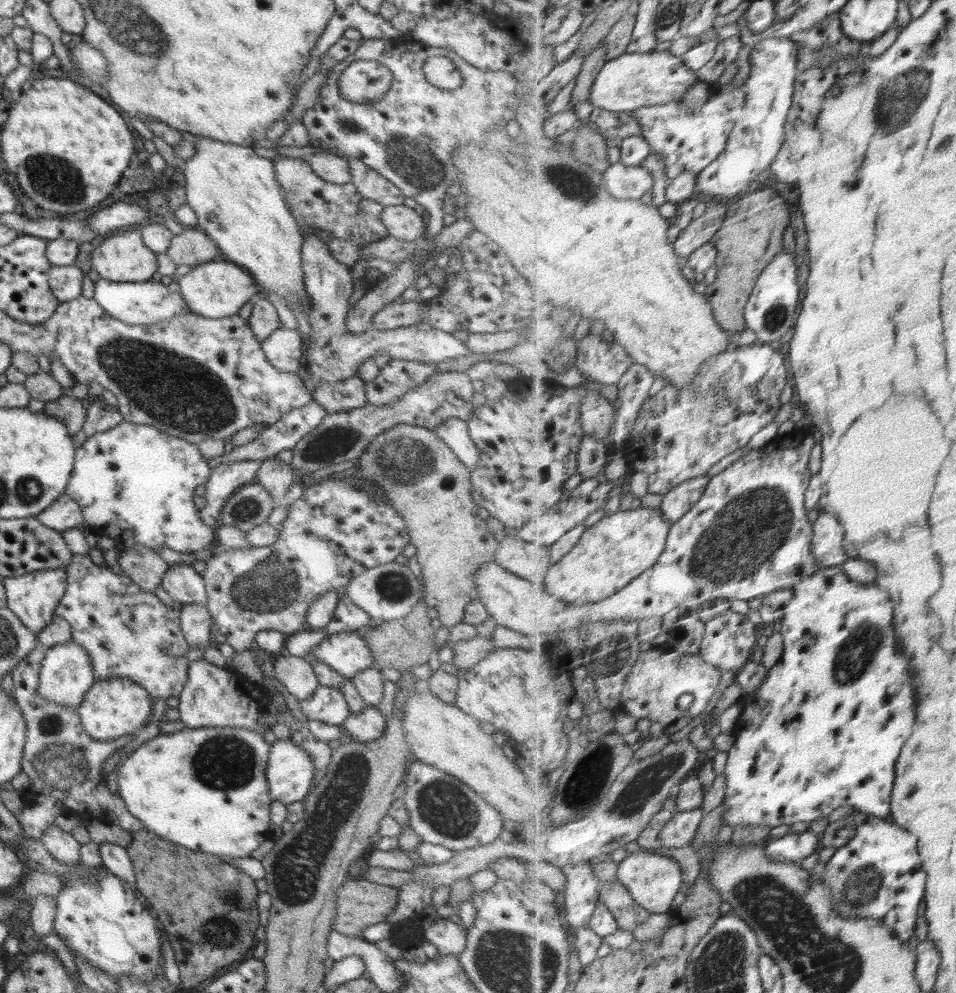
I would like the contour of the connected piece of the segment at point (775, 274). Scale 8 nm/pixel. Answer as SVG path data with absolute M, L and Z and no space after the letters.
M783 248L779 257L774 259L757 282L757 288L746 309L746 318L749 328L758 333L760 343L774 344L780 342L784 336L788 339L788 334L792 334L790 330L798 322L796 312L800 308L800 296L802 296L798 270L800 268L796 264L793 252L788 252L787 249L785 251Z

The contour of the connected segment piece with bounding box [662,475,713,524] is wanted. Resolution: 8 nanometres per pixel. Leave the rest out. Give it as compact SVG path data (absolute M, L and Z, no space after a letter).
M709 475L699 476L677 486L674 491L668 492L662 506L667 519L674 524L684 518L705 496L712 479L713 477Z

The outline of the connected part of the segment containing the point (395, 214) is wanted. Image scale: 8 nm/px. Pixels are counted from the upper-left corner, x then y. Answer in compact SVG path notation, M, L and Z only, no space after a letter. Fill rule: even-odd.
M404 203L383 207L381 219L389 234L398 240L416 242L424 237L425 216L418 215L413 208Z

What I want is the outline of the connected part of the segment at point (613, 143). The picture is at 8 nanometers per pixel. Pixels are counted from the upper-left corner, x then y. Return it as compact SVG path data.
M595 108L590 119L599 126L598 133L607 139L610 149L621 147L631 136L643 135L643 124L633 111L616 112Z

